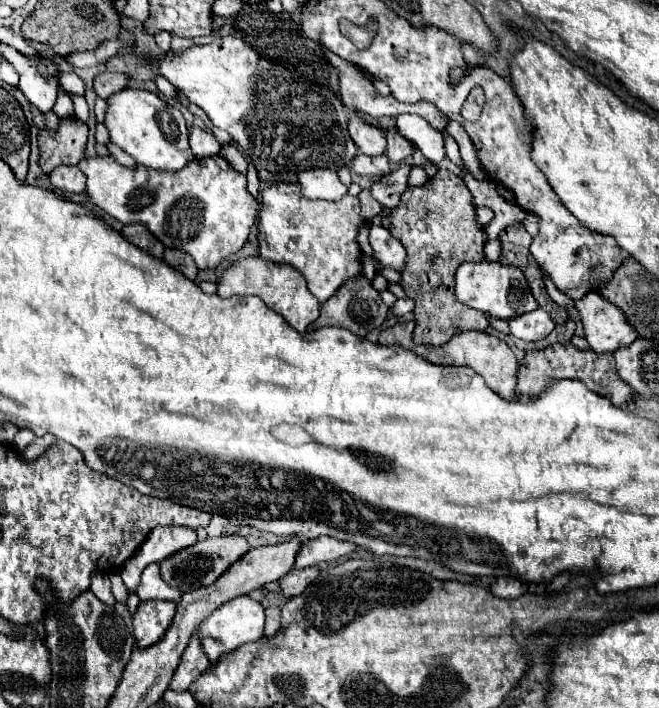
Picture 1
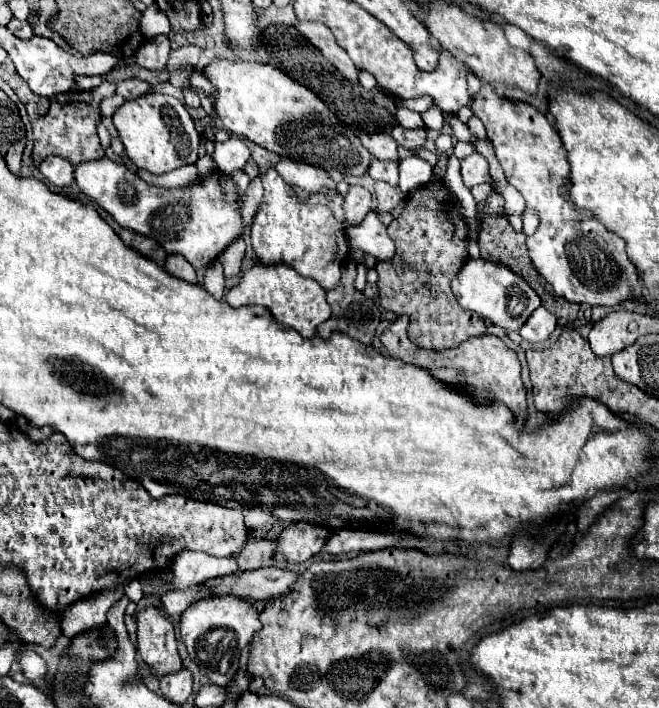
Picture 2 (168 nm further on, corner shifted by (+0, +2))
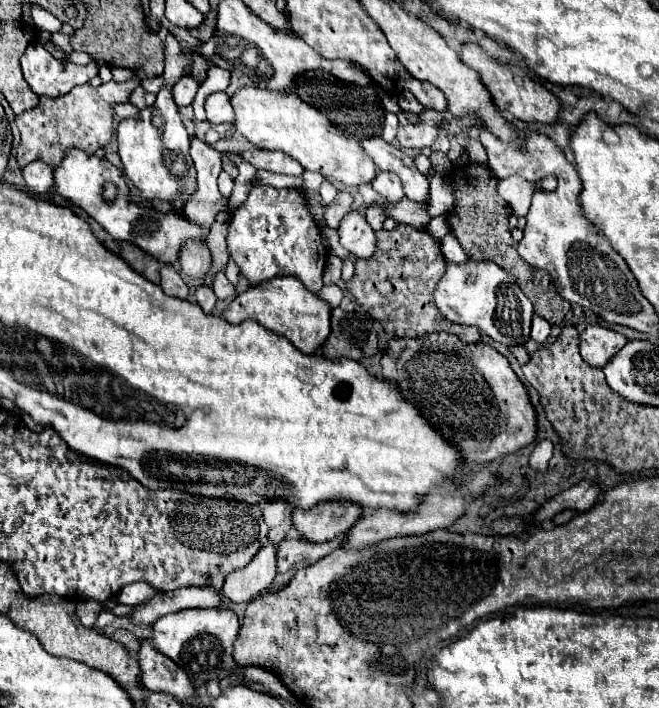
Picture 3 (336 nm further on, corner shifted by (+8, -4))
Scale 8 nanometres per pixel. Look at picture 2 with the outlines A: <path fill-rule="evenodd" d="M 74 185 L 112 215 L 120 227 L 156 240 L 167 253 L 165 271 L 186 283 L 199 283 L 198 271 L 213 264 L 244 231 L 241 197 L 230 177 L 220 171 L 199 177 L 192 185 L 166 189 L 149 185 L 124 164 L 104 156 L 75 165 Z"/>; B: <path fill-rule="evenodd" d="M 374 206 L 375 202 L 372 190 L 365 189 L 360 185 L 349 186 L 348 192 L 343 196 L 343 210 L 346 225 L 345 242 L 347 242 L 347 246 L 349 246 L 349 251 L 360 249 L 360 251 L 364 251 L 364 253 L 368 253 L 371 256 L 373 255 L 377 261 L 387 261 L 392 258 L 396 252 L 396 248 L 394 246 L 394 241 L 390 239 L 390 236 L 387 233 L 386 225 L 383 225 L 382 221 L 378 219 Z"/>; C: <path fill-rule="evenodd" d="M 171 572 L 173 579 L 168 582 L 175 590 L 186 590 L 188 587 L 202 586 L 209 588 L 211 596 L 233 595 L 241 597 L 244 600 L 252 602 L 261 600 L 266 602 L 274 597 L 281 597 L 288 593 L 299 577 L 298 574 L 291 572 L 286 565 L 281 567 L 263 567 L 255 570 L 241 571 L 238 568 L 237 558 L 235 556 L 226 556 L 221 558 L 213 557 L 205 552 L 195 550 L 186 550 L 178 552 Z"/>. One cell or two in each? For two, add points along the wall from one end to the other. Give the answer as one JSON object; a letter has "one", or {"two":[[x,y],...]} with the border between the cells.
{"A":{"two":[[167,256],[170,254],[180,254],[197,271]]},"B":{"two":[[373,210],[370,210],[357,225],[346,227]]},"C":{"two":[[238,571],[231,574],[212,576],[200,583]]}}

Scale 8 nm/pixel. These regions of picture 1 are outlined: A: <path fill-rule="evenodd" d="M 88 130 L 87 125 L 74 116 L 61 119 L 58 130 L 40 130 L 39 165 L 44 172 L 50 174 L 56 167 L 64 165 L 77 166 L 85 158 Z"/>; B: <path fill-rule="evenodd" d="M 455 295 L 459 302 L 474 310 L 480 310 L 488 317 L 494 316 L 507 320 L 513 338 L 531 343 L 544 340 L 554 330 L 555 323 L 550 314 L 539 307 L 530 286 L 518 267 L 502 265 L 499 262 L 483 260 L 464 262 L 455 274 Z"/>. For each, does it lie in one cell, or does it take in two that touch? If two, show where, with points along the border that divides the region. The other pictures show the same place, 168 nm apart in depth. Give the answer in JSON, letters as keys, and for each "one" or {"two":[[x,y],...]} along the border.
{"A":"one","B":{"two":[[538,305],[532,310],[507,320]]}}

